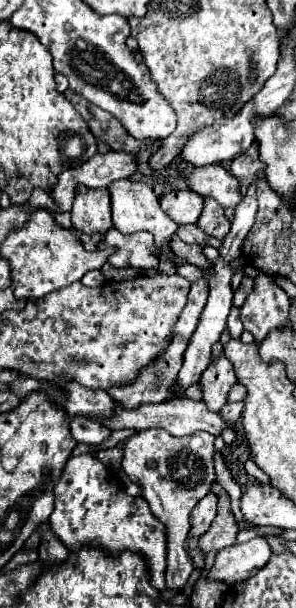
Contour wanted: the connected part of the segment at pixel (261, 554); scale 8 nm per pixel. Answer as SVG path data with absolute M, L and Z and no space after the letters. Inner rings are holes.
M264 537L236 543L218 551L208 577L214 581L224 581L228 585L242 583L244 579L250 579L250 575L256 575L270 557L272 551Z

